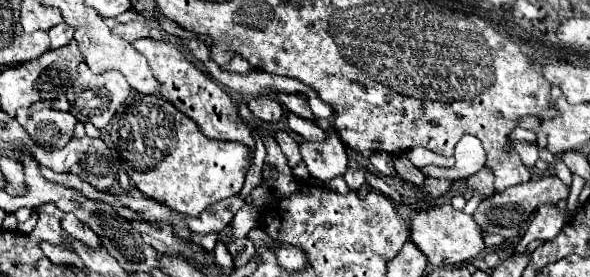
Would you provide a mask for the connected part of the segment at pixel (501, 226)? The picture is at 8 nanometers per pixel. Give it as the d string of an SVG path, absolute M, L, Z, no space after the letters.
M542 177L542 179L528 181L528 183L510 187L508 191L494 193L492 197L482 199L482 203L478 205L478 209L476 209L476 213L472 217L476 219L478 227L482 231L486 231L486 233L498 233L498 235L502 235L506 239L510 239L510 237L520 239L528 229L530 215L538 209L540 203L558 203L560 199L566 199L568 193L570 193L570 187L564 185L558 177Z

